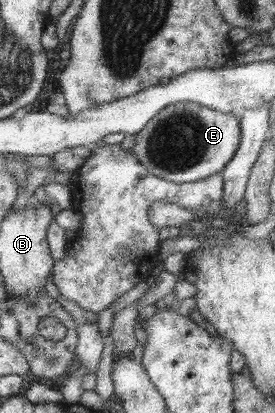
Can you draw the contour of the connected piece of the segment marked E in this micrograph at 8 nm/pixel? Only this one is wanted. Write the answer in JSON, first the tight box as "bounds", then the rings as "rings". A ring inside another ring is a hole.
{"bounds":[132,101,240,184],"rings":[[[185,101],[161,109],[134,137],[132,153],[147,167],[149,173],[176,184],[184,184],[213,176],[225,167],[240,145],[240,121],[238,115],[218,113],[197,103]]]}

